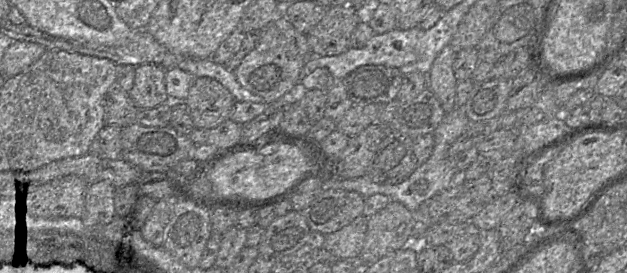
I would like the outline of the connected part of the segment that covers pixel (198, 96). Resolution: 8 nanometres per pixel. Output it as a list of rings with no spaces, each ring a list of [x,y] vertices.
[[[201,77],[193,79],[184,102],[195,128],[211,130],[231,119],[236,101],[218,81]]]

